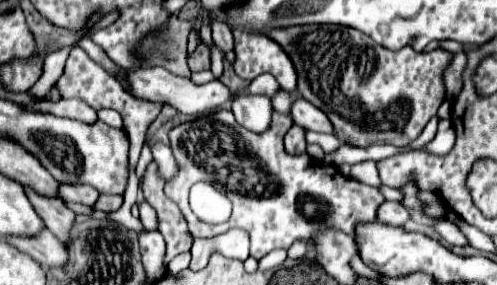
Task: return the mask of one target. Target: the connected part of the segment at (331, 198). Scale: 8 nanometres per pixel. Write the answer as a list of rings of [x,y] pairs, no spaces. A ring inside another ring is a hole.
[[[221,109],[211,115],[181,123],[169,131],[171,151],[179,171],[173,179],[167,181],[165,195],[179,205],[195,239],[215,237],[233,227],[241,227],[251,235],[251,257],[261,259],[273,249],[289,249],[291,243],[297,239],[311,243],[313,235],[327,225],[337,227],[353,237],[355,225],[359,221],[375,221],[377,209],[385,201],[381,191],[355,179],[343,177],[335,165],[315,161],[307,153],[289,155],[283,147],[283,137],[291,125],[293,121],[289,119],[289,115],[273,109],[271,125],[267,127],[267,131],[253,133],[243,129],[229,109]],[[251,175],[255,177],[255,183],[251,183],[251,191],[227,189],[227,185],[249,187]],[[199,181],[219,187],[231,199],[233,213],[227,223],[209,225],[193,215],[187,197],[191,185]]]

